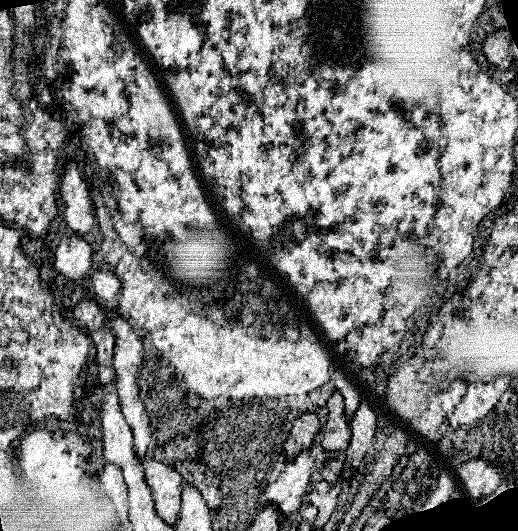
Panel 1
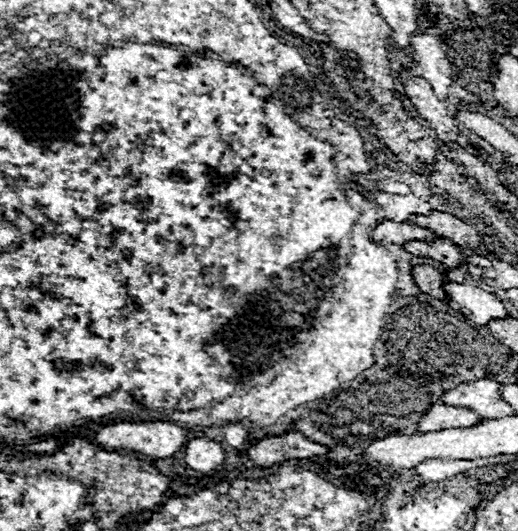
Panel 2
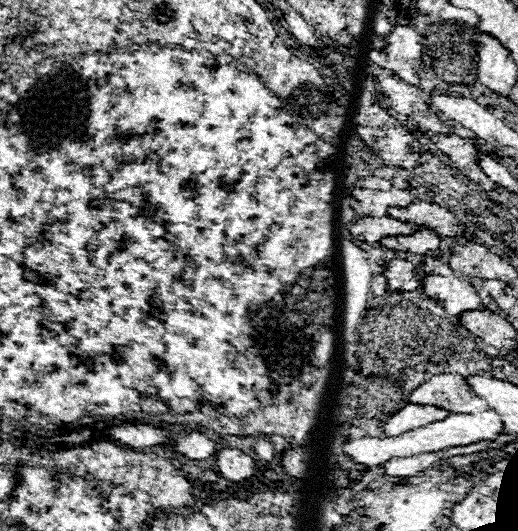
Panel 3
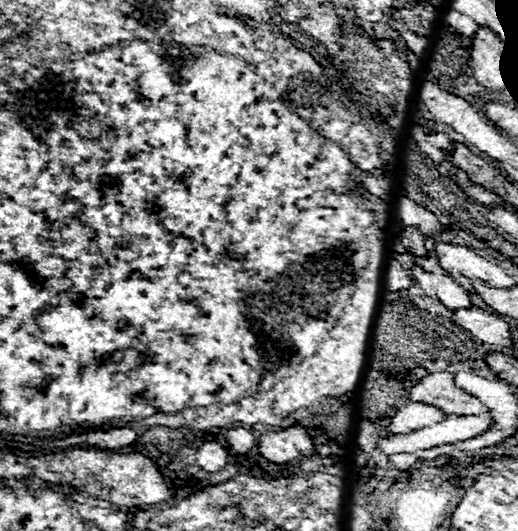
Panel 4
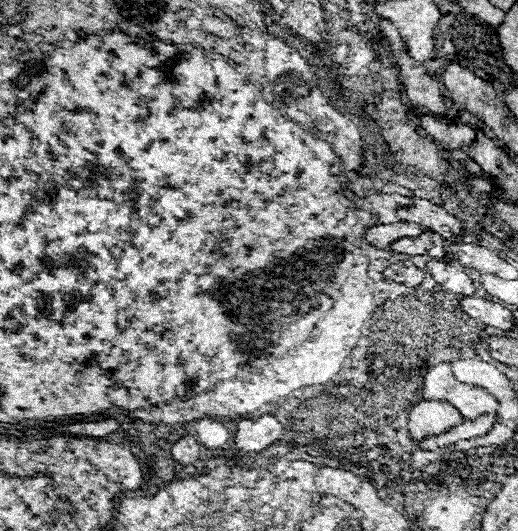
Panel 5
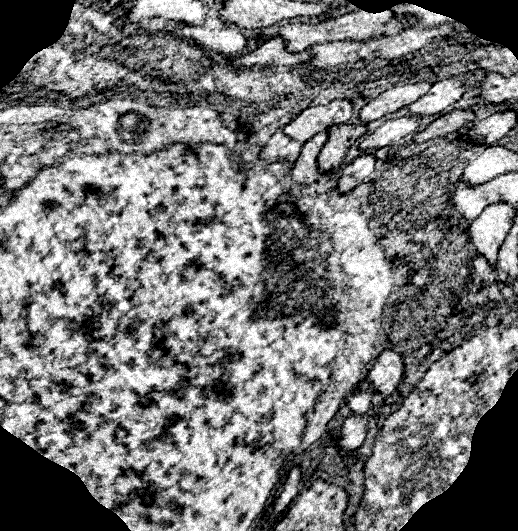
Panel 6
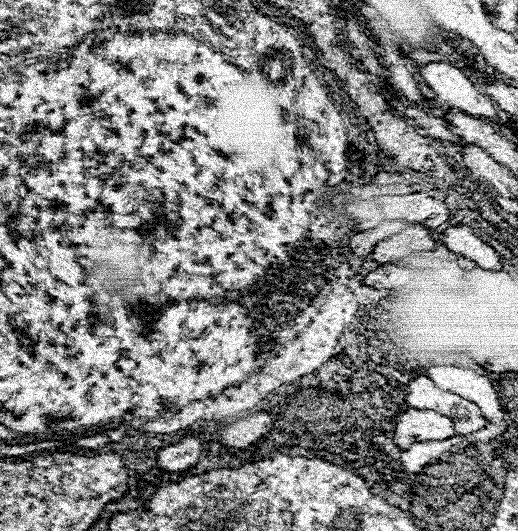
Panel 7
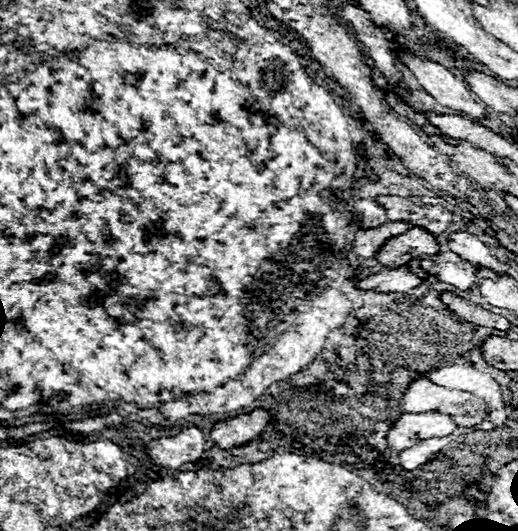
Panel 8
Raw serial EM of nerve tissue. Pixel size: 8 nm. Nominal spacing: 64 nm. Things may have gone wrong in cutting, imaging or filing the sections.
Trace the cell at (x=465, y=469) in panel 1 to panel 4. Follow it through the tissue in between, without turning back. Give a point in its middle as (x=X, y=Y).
(x=491, y=58)

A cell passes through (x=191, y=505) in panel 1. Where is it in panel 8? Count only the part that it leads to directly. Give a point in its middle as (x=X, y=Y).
(x=468, y=411)

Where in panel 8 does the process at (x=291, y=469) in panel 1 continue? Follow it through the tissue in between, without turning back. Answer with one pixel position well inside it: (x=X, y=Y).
(x=448, y=273)

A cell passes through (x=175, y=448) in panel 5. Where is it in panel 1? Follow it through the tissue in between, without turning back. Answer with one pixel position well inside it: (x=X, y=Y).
(x=72, y=259)

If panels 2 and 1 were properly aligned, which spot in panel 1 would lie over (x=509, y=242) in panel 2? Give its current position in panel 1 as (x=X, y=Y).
(x=363, y=489)

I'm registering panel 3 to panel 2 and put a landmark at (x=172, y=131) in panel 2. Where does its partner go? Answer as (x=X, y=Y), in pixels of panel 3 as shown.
(x=190, y=139)

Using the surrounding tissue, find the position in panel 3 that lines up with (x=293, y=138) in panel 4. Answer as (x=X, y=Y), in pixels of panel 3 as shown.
(x=296, y=144)

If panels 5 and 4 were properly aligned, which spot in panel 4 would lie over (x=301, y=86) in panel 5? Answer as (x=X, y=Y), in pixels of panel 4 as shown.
(x=312, y=86)

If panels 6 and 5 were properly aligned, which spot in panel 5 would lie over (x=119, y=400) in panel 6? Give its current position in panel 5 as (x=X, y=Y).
(x=67, y=241)

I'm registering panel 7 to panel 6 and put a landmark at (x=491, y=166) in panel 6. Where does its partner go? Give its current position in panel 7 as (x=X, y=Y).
(x=474, y=388)

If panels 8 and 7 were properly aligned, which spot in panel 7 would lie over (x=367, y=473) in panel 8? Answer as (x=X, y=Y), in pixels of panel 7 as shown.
(x=366, y=472)

